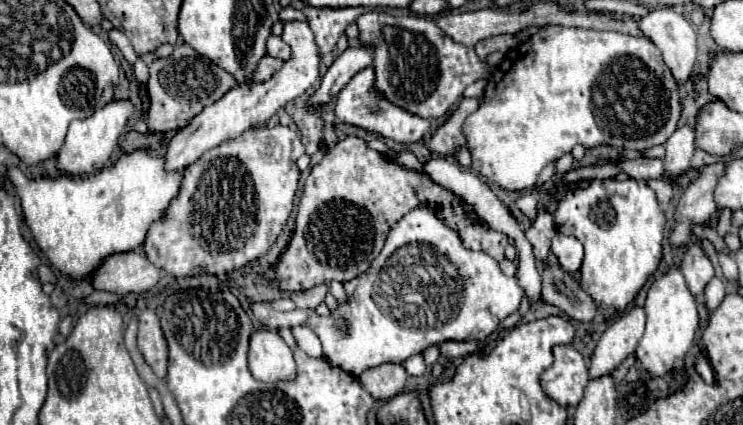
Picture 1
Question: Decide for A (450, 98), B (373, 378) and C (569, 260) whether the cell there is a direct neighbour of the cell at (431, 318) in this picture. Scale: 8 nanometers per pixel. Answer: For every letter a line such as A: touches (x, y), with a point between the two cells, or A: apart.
A: apart
B: touches (379, 365)
C: apart

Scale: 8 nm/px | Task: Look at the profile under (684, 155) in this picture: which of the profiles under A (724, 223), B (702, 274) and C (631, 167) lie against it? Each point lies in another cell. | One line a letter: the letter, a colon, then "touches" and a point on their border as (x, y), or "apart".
A: apart
B: apart
C: touches (664, 169)

